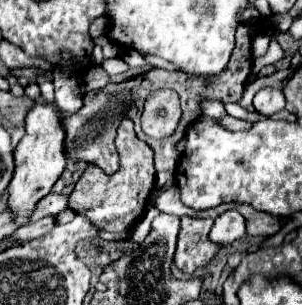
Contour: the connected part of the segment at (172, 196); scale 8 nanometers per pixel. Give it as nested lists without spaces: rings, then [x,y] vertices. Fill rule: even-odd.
[[[171,186],[171,188],[167,188],[167,190],[163,190],[163,192],[157,194],[157,210],[169,212],[169,214],[177,214],[177,216],[191,214],[191,210],[185,208],[183,202],[179,202],[177,186]]]

